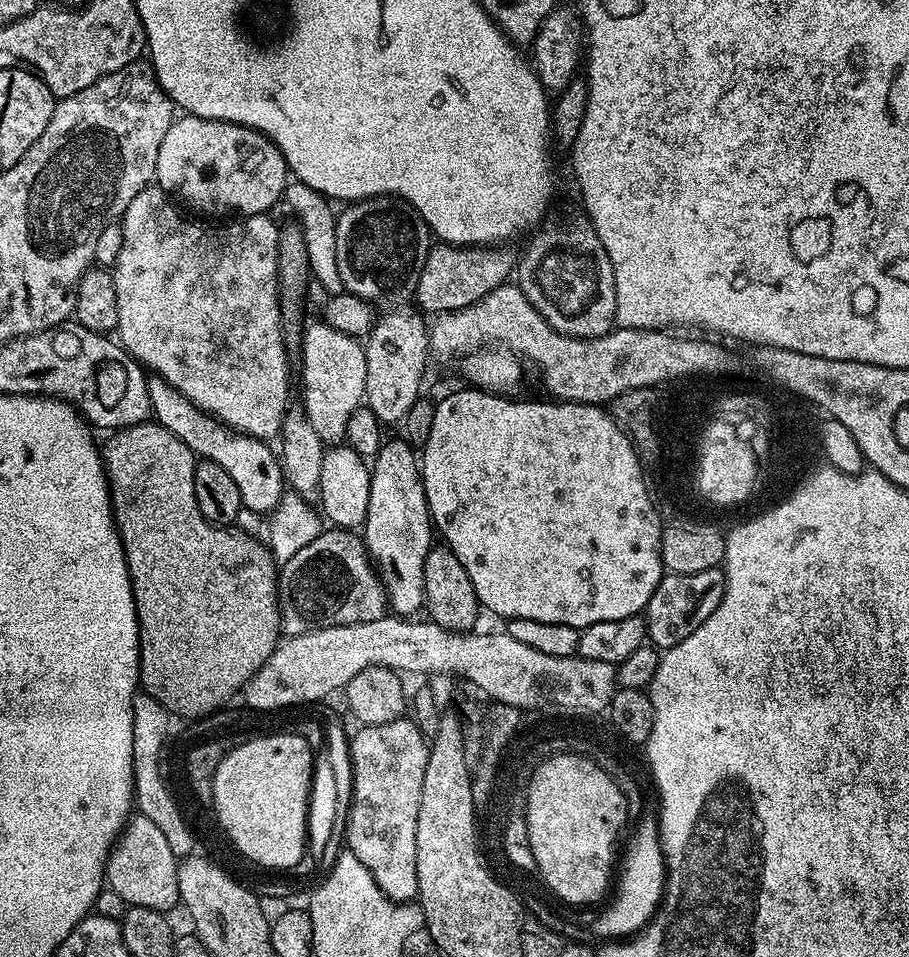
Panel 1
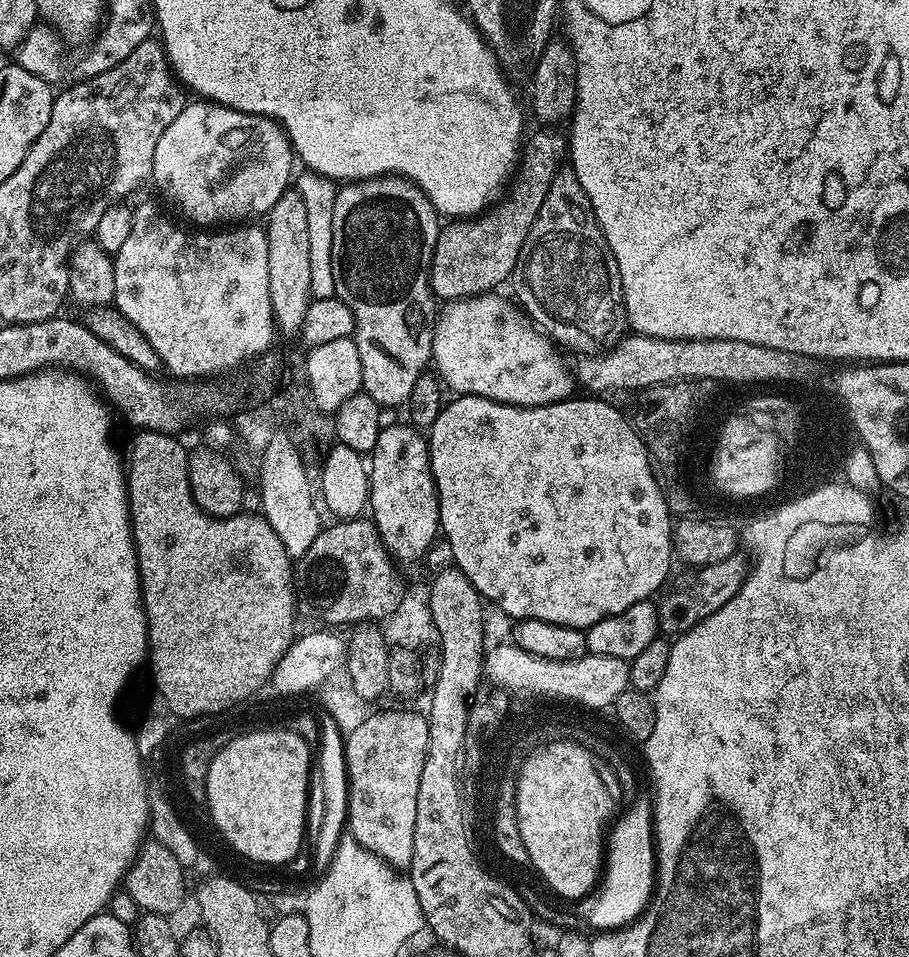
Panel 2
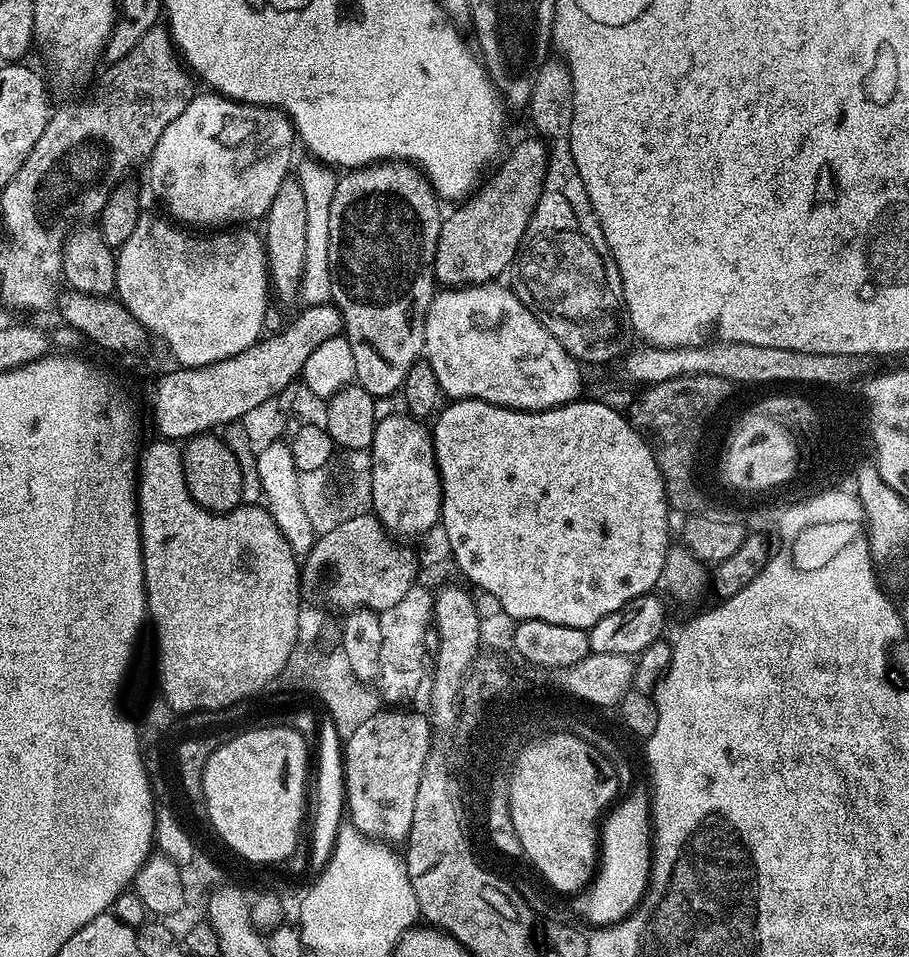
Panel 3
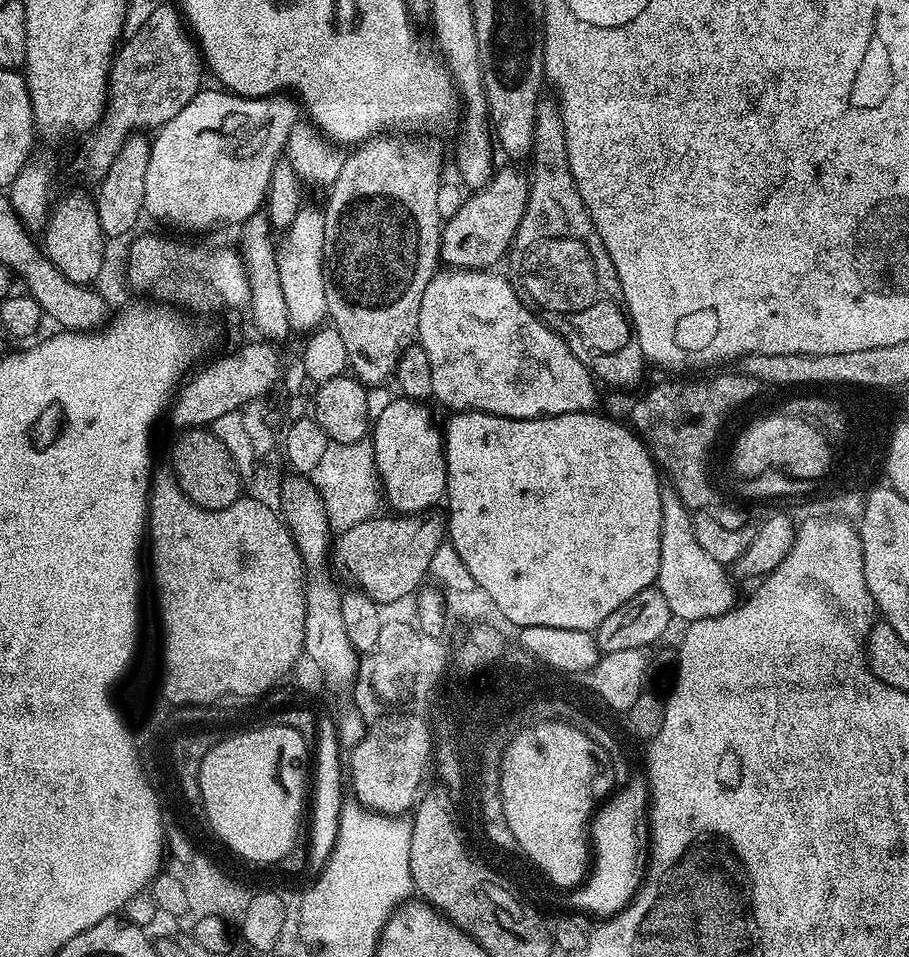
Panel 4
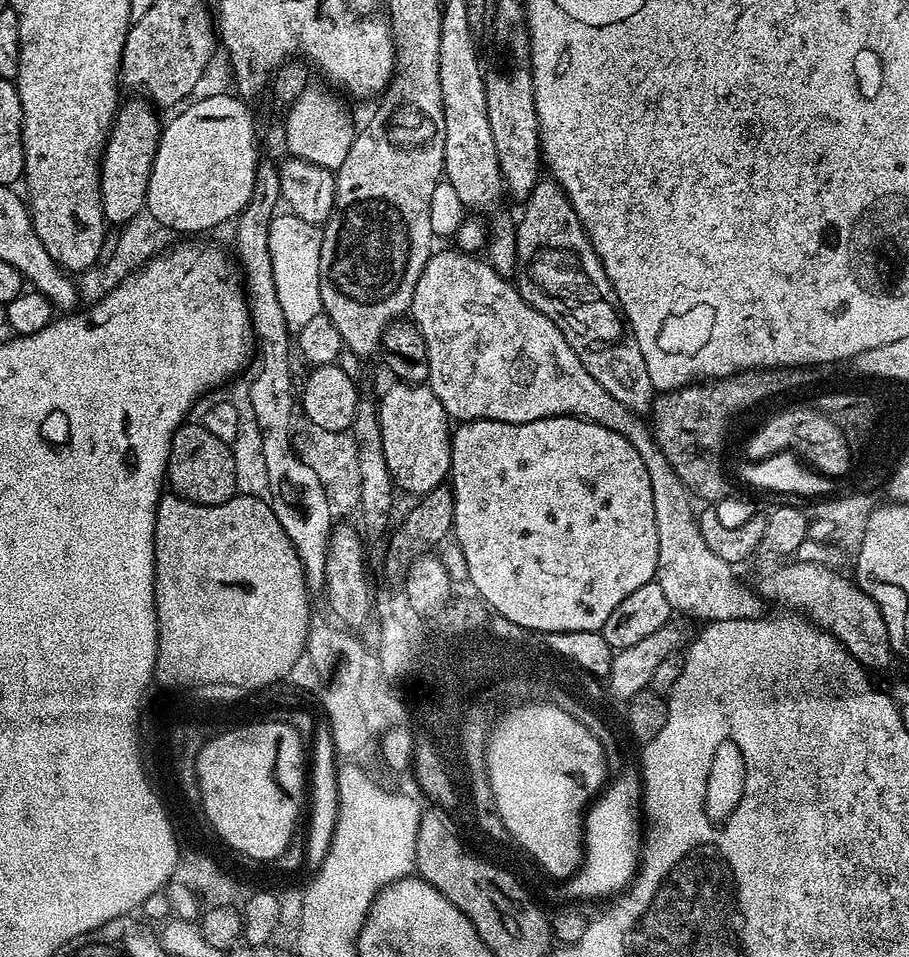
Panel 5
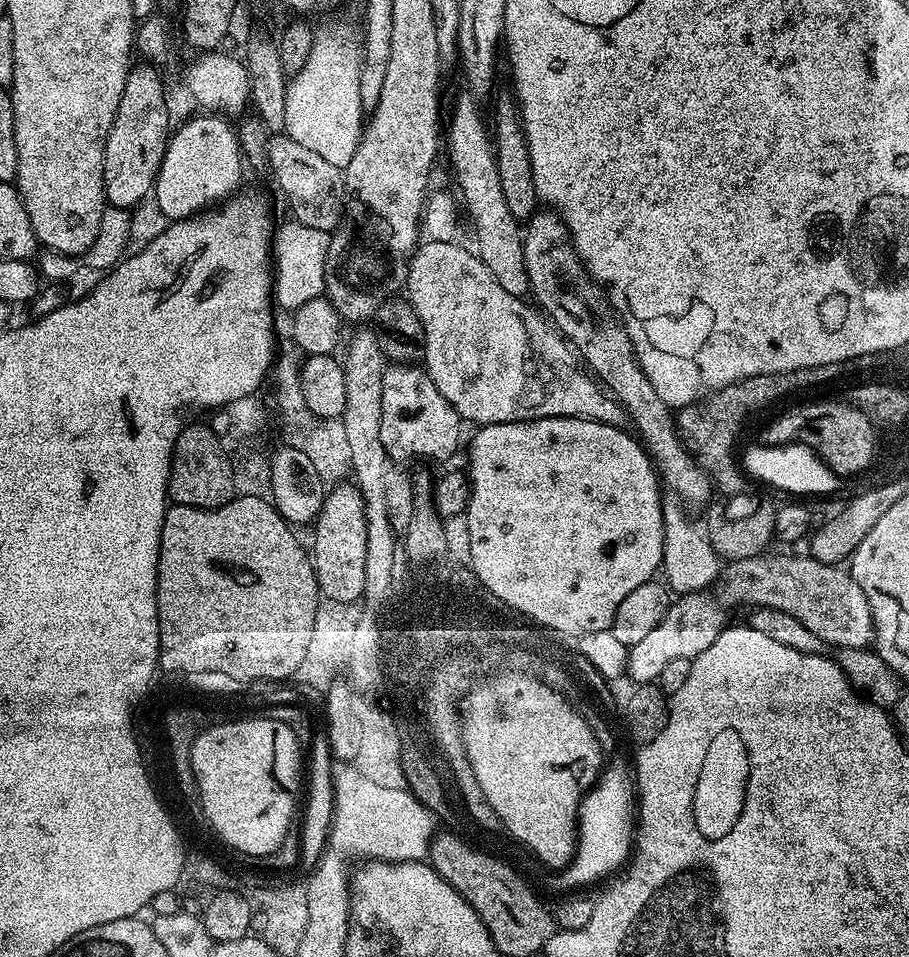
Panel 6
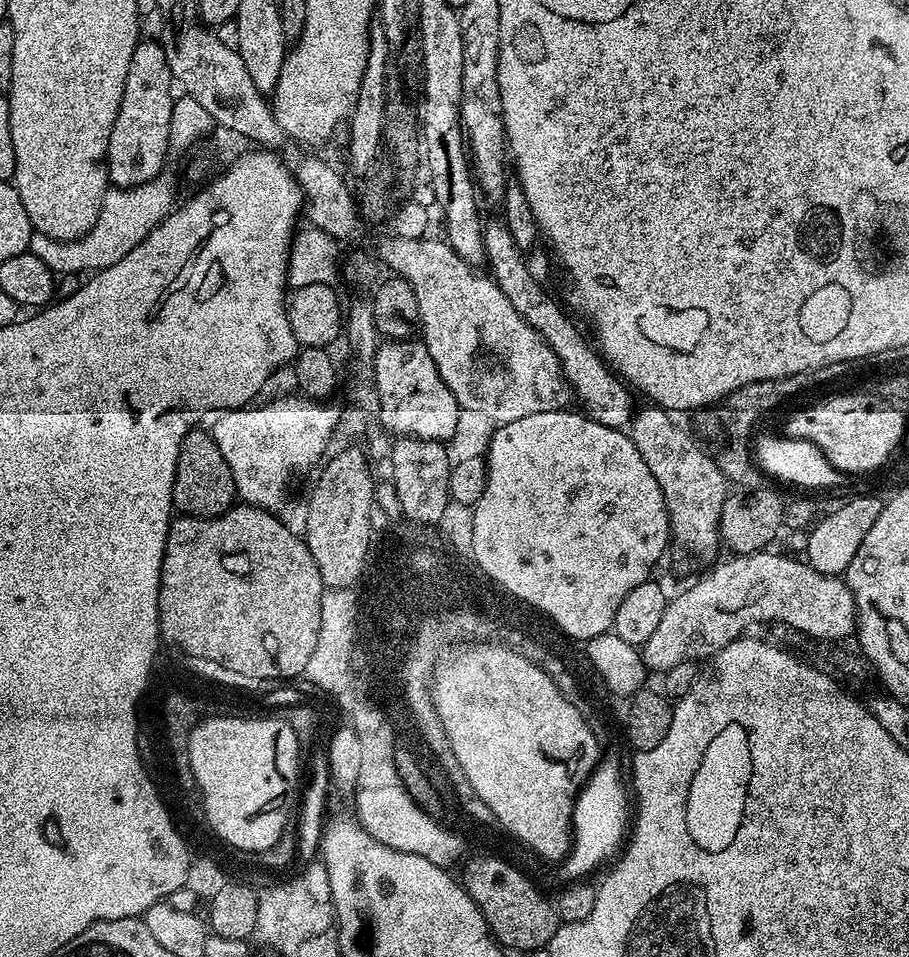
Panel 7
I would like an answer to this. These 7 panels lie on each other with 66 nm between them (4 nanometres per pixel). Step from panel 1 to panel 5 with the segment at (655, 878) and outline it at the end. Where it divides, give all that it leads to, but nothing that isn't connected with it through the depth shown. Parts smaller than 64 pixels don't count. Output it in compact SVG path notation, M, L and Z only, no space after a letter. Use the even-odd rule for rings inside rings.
M625 767L621 769L615 778L601 791L601 794L587 809L584 819L584 852L588 855L584 861L584 872L578 874L578 878L566 879L556 886L555 896L559 903L570 904L580 902L576 900L588 900L602 896L613 897L622 892L633 880L639 869L639 859L642 851L642 799L643 781L641 773L636 769Z

